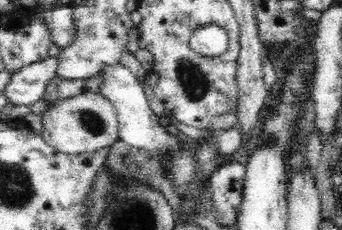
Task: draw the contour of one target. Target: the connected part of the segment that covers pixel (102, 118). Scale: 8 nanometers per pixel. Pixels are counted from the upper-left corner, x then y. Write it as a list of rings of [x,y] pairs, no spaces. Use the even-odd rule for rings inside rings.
[[[83,90],[74,97],[47,102],[46,110],[40,115],[43,119],[41,136],[48,145],[68,155],[94,153],[119,140],[116,108],[100,93]]]

